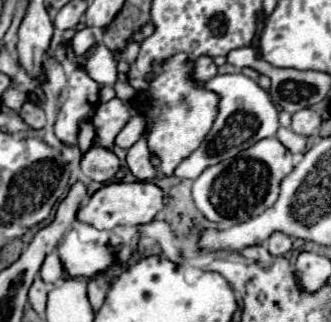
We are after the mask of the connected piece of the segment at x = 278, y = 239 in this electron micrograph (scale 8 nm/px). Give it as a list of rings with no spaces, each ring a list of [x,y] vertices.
[[[274,233],[270,239],[268,239],[268,251],[270,255],[284,255],[292,249],[292,239],[284,233]]]

